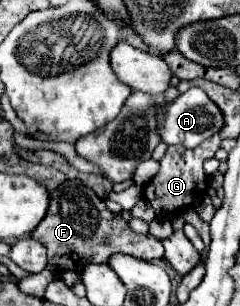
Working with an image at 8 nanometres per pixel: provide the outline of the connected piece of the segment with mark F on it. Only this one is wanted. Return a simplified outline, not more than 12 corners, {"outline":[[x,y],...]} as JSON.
{"outline":[[80,179],[50,191],[32,239],[76,273],[114,253],[164,257]]}

